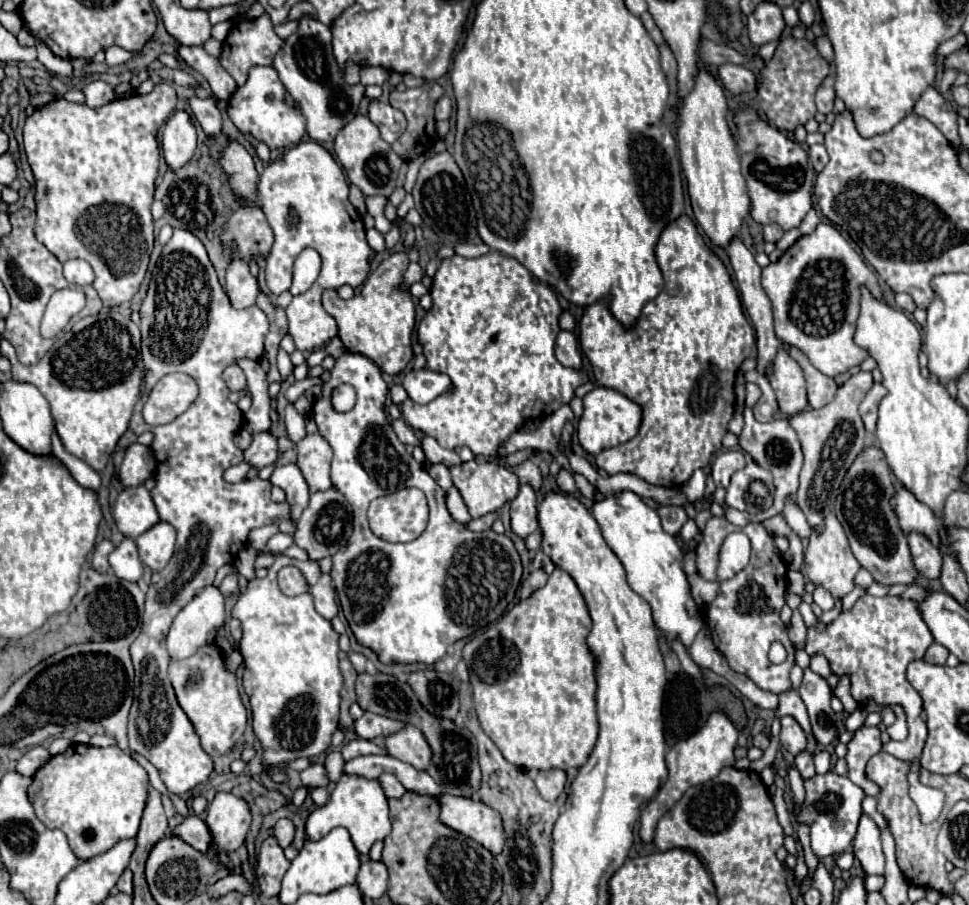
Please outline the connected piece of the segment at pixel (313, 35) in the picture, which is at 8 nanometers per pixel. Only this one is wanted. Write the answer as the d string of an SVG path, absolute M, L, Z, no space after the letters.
M310 17L300 19L300 27L286 39L282 51L274 59L274 67L288 93L298 103L300 111L308 121L308 135L316 143L334 141L340 129L358 115L358 105L364 97L364 85L348 85L332 53L332 31L330 27Z

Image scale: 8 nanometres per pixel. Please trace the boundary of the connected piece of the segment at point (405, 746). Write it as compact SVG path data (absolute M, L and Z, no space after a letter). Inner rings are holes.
M406 725L402 731L386 737L386 749L392 757L412 765L418 771L426 771L432 765L432 749L414 725Z

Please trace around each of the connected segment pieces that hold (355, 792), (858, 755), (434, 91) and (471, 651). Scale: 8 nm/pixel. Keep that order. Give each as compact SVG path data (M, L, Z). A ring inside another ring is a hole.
M342 775L336 783L336 789L330 795L330 801L324 807L318 807L310 813L306 821L306 837L310 841L318 841L328 835L334 827L344 827L350 833L350 839L360 855L368 855L370 847L376 841L382 841L390 833L390 817L388 817L388 799L382 795L382 787L378 781L358 779L358 775Z
M860 727L854 733L854 739L848 743L848 767L850 767L850 781L856 783L858 787L864 789L866 795L878 795L878 787L874 787L874 783L870 783L870 779L866 779L864 775L864 767L868 763L868 759L876 753L882 751L882 741L880 741L880 731L878 727Z
M424 83L422 87L406 89L406 91L394 89L390 93L390 105L400 109L404 113L404 117L408 119L406 131L400 135L400 139L396 143L392 143L392 149L400 155L402 161L412 161L412 159L420 157L438 141L438 133L436 133L436 125L434 125L434 105L442 95L444 95L444 89L438 83Z
M556 567L542 589L534 591L526 601L516 603L500 621L490 627L490 631L474 635L464 647L464 661L470 669L474 705L484 733L496 743L508 763L526 771L534 785L540 771L566 771L570 767L582 767L594 749L598 737L598 685L596 657L586 645L590 627L592 619L580 589L566 571Z

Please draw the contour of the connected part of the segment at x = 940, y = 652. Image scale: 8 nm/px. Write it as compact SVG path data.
M934 643L926 655L924 655L924 661L926 663L932 663L932 665L944 665L946 663L946 657L948 657L948 649L940 643Z

